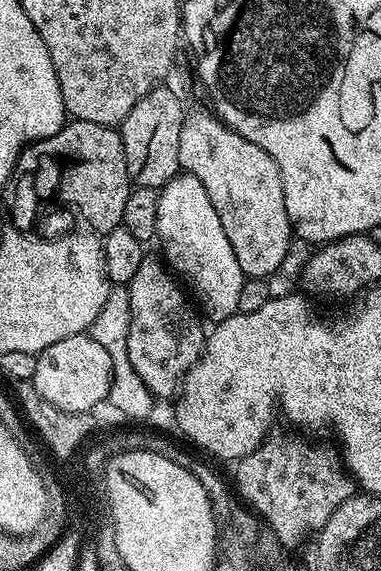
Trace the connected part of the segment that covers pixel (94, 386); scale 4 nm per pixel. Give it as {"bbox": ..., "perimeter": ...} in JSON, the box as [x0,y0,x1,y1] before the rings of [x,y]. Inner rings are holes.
{"bbox":[34,334,113,412],"perimeter":[[[90,334],[82,336],[70,336],[61,338],[61,342],[53,342],[44,352],[36,355],[37,370],[35,371],[34,383],[37,393],[42,398],[61,411],[67,412],[91,412],[99,403],[106,401],[111,394],[111,379],[113,378],[113,358],[109,358],[109,350],[101,346]]]}

